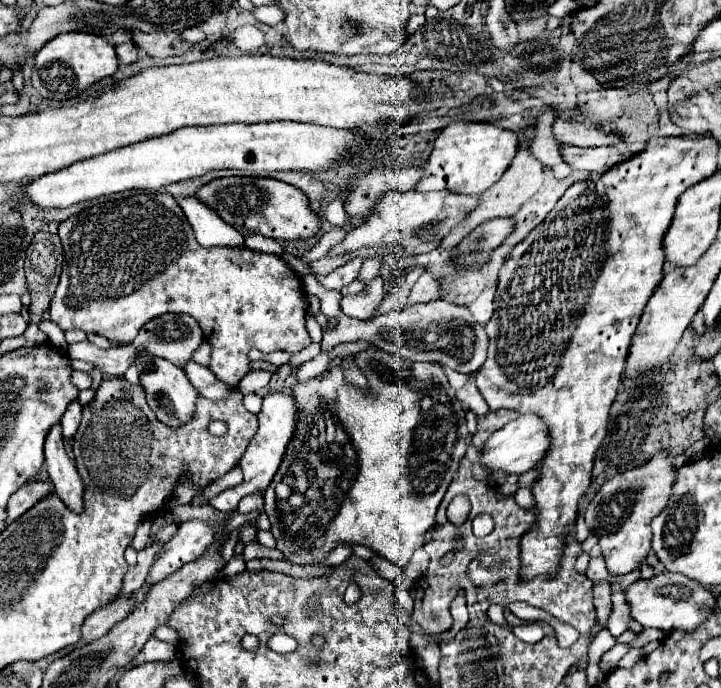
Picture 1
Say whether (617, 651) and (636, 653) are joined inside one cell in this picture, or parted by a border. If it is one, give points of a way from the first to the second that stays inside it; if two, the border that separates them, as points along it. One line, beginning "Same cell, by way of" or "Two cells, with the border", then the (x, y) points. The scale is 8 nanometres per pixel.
Two cells, with the border (618, 667), (619, 661), (630, 651), (631, 648)

